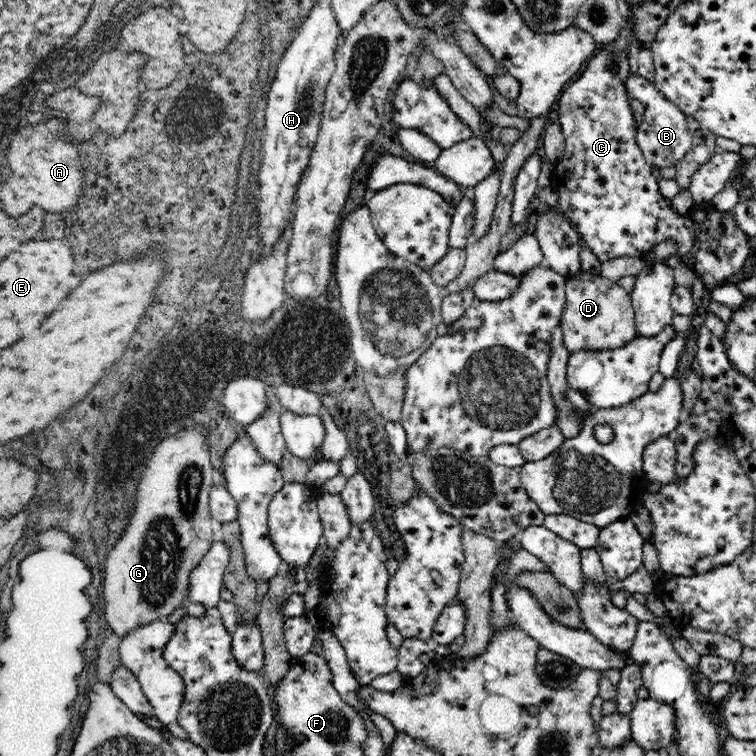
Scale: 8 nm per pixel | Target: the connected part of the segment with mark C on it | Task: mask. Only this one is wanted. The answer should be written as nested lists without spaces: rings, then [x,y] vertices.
[[[625,18],[623,26],[621,26],[620,34],[609,43],[604,43],[598,47],[598,51],[589,59],[586,65],[586,70],[582,72],[582,76],[578,80],[573,81],[570,85],[567,85],[565,89],[561,92],[561,96],[558,100],[558,114],[559,114],[559,123],[562,127],[562,132],[565,136],[565,149],[564,154],[561,156],[560,161],[554,164],[552,178],[554,185],[552,189],[558,193],[558,207],[557,210],[576,227],[578,233],[580,233],[581,240],[586,244],[587,248],[592,251],[601,262],[606,262],[606,260],[612,260],[612,258],[620,258],[622,256],[626,257],[636,257],[636,258],[645,258],[657,244],[660,244],[664,241],[676,241],[678,243],[678,250],[674,252],[679,256],[679,262],[682,265],[686,265],[689,269],[692,269],[696,276],[700,277],[706,287],[708,287],[708,292],[710,290],[719,287],[722,284],[726,284],[728,278],[732,278],[734,274],[740,272],[748,257],[751,256],[753,251],[750,251],[748,247],[748,240],[750,235],[748,235],[743,230],[740,230],[740,227],[736,224],[734,215],[732,211],[719,211],[715,207],[711,206],[710,203],[695,205],[694,209],[689,213],[680,216],[677,212],[671,207],[670,201],[662,199],[662,195],[658,191],[658,178],[654,175],[652,167],[644,159],[639,146],[636,146],[636,119],[634,118],[634,113],[632,107],[629,103],[629,98],[626,94],[626,78],[630,76],[630,64],[628,63],[628,57],[630,54],[630,46],[632,44],[638,43],[641,46],[640,42],[637,42],[636,35],[632,31],[633,22],[631,18]]]

